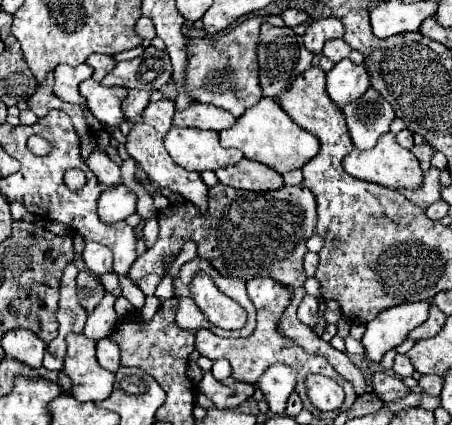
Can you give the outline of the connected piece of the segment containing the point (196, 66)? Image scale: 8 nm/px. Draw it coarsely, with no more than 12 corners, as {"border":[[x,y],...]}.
{"border":[[262,16],[186,38],[184,88],[238,118],[262,98]]}

